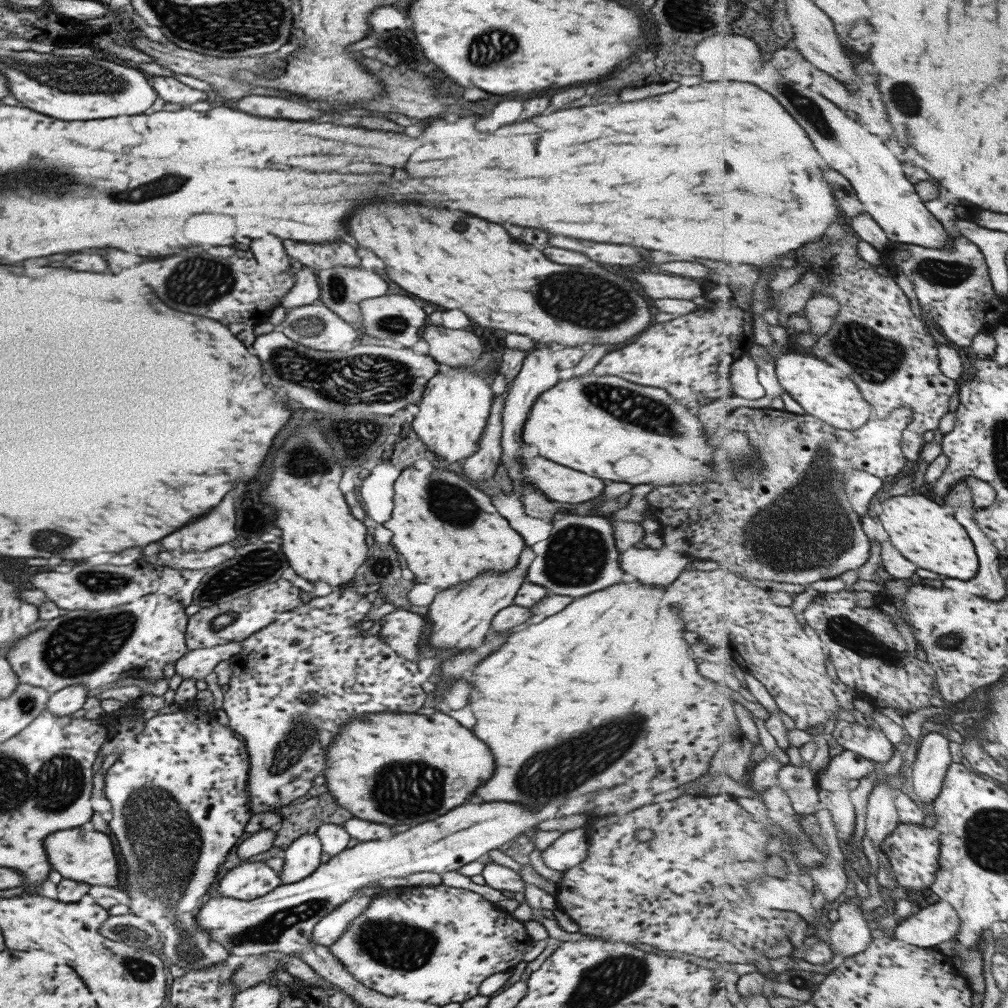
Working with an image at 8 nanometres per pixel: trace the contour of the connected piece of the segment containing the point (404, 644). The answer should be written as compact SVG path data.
M397 607L380 620L378 636L399 656L409 661L421 660L420 636L426 620L418 613Z

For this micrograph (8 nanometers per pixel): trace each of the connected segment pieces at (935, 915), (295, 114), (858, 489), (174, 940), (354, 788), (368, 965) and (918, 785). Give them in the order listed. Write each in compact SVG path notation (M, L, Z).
M940 902L922 909L918 914L902 920L902 926L896 930L898 940L904 940L908 944L916 944L922 948L932 948L932 946L940 946L948 940L956 940L959 932L961 932L962 917L956 908L950 902Z
M249 95L238 99L236 109L262 116L262 118L278 118L278 120L308 120L322 116L320 110L314 110L306 104L292 102L286 98L272 98L265 95Z
M857 470L847 476L848 494L856 511L862 516L870 512L874 496L884 488L884 482L879 476L866 470Z
M194 702L188 703L177 712L168 714L158 714L144 723L144 728L140 734L136 735L134 744L126 747L116 763L107 771L105 775L105 787L103 788L104 796L112 804L112 812L108 817L108 824L116 842L120 856L124 858L124 878L126 893L130 896L130 908L136 916L143 917L152 923L162 934L164 943L164 954L173 964L180 966L185 971L190 969L203 969L210 965L222 962L229 956L229 952L219 943L216 942L198 923L200 909L211 900L210 886L216 880L216 874L232 846L238 842L238 838L245 832L245 826L248 824L250 817L253 815L250 808L248 777L250 770L250 760L245 741L239 740L235 732L227 726L218 723L215 711L201 712Z
M439 710L429 716L418 713L378 712L366 714L363 718L353 718L342 727L326 752L326 769L322 775L326 777L328 792L333 799L341 807L347 808L354 817L388 826L406 824L413 827L434 820L452 810L454 806L470 800L476 788L494 774L494 764L490 762L490 756L492 754L482 740L478 740L468 728L460 726L456 719Z
M441 884L433 887L394 886L385 889L372 898L370 906L328 948L365 987L386 996L424 1000L443 1007L450 1002L466 1002L478 995L480 983L488 976L512 970L522 962L524 950L531 942L524 923L511 913L491 904L476 892Z
M927 731L920 742L917 760L908 771L921 803L933 804L942 794L952 765L954 754L950 738L940 732Z

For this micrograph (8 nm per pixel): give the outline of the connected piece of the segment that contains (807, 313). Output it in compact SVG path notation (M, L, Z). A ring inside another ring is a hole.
M826 293L817 294L809 301L808 306L801 313L811 322L810 332L819 336L828 334L836 324L837 316L841 313L843 304L836 296Z

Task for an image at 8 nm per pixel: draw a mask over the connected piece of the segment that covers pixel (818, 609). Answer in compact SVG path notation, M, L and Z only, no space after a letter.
M844 589L822 593L810 602L802 616L806 624L812 626L828 644L835 670L850 688L862 690L874 699L885 701L893 710L900 708L905 713L918 712L930 706L946 706L938 678L928 674L930 670L940 670L940 664L924 664L918 656L914 656L910 652L910 644L898 630L896 620L874 606L860 606L856 591Z

